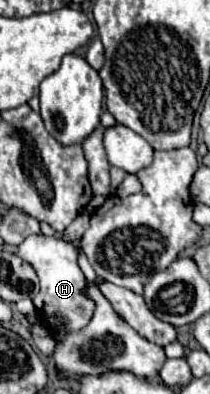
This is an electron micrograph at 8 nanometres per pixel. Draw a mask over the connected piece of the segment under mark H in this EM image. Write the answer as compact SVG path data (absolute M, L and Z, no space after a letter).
M29 236L17 250L17 254L35 268L41 280L41 292L35 298L35 308L39 312L55 314L67 320L67 324L59 326L59 338L69 332L81 330L91 320L91 314L95 310L95 304L85 294L87 280L77 264L77 248L79 244L69 244L65 240L57 240L49 236Z

